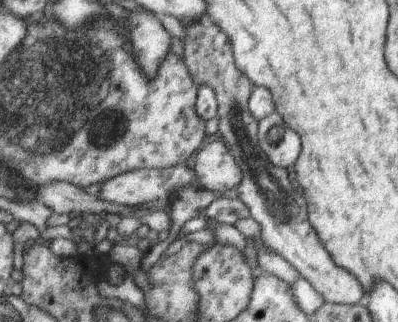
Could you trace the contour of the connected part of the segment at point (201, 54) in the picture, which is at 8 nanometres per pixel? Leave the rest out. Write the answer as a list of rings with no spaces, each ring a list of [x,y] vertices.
[[[200,22],[186,25],[183,30],[184,57],[193,81],[207,85],[217,98],[217,118],[223,141],[242,169],[242,182],[237,186],[240,200],[248,206],[250,214],[261,226],[264,244],[286,259],[323,296],[325,302],[336,304],[365,303],[362,285],[351,272],[336,266],[325,246],[318,240],[310,224],[307,202],[288,178],[288,171],[274,166],[257,142],[257,120],[247,106],[253,82],[236,65],[231,40],[216,24]]]

